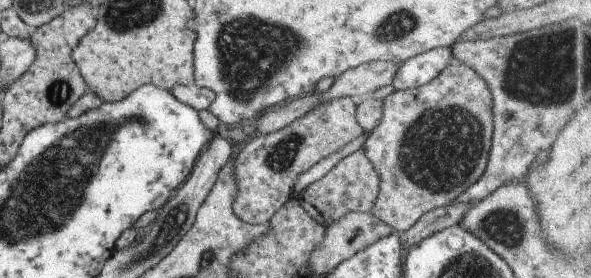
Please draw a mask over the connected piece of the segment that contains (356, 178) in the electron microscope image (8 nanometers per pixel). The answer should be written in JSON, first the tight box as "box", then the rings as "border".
{"box":[295,150,379,225],"border":[[[361,150],[351,151],[327,169],[318,181],[301,185],[295,198],[315,222],[328,225],[350,212],[369,212],[379,189],[379,175]]]}

